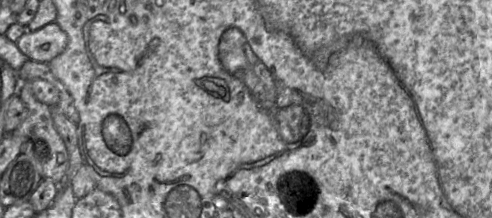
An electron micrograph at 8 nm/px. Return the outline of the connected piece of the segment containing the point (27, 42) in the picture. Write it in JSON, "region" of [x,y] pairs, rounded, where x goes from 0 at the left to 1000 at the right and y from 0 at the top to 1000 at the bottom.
{"region":[[[100,106],[73,142],[57,142],[33,193],[39,229],[61,275],[100,289],[124,248],[138,197],[136,156],[114,106]]]}

